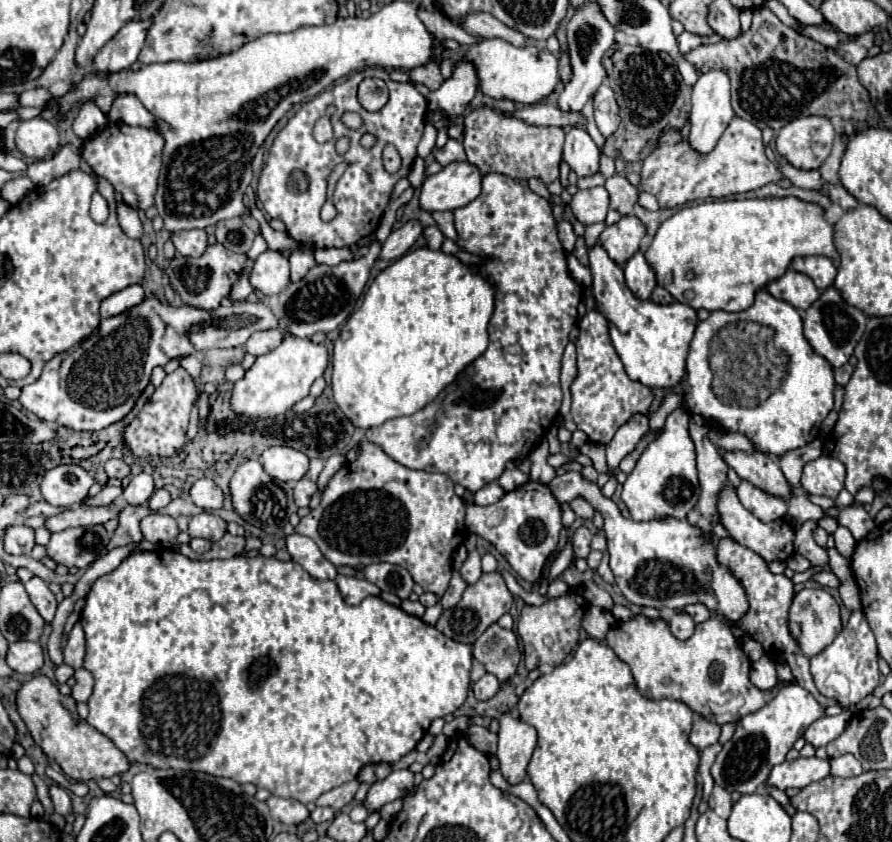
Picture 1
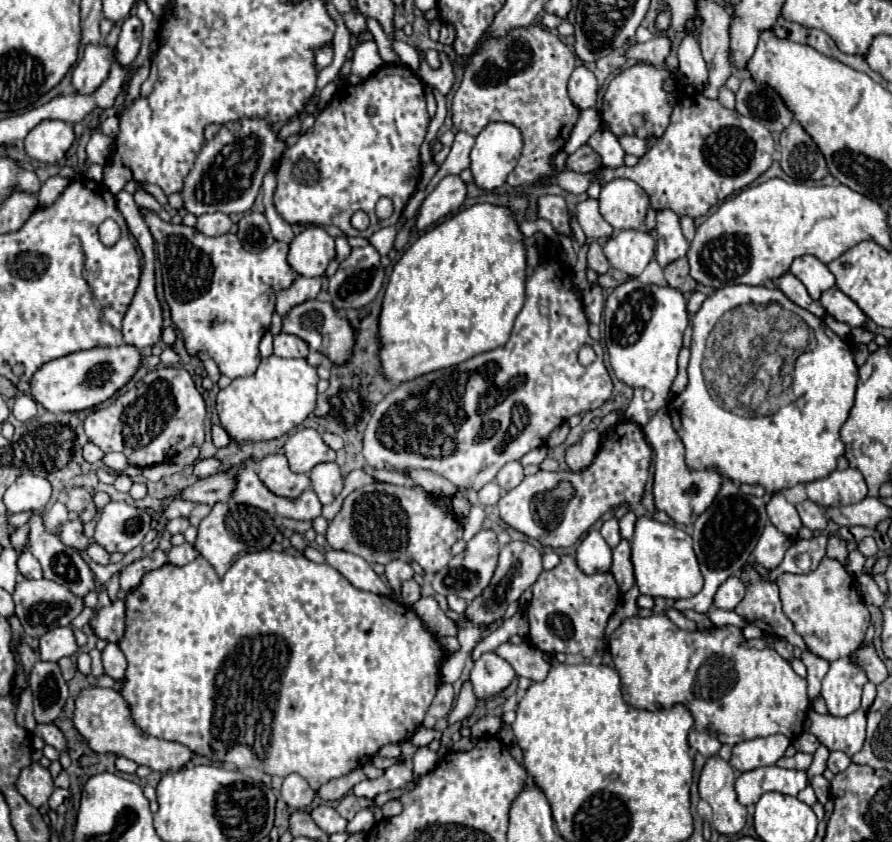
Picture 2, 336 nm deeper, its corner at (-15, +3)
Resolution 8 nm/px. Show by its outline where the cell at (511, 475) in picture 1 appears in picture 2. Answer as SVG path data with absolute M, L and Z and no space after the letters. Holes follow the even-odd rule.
M508 462L506 466L500 468L498 476L496 476L496 484L508 492L512 488L516 488L524 478L524 472L522 472L522 464L520 462Z

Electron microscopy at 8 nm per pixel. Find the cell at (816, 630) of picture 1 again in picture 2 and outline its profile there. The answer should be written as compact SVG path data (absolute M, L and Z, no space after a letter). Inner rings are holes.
M824 556L816 570L808 574L780 574L776 584L780 588L784 614L792 620L794 630L804 638L806 648L812 654L834 662L850 656L864 640L870 626L870 612L858 594L854 578L838 560Z

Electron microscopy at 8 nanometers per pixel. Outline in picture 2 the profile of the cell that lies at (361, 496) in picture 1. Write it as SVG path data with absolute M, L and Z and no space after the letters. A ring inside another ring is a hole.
M386 482L368 484L348 494L326 532L328 546L334 550L360 554L370 564L388 564L396 558L418 562L426 574L436 574L448 564L450 548L460 538L462 526L458 520L438 508L422 488L402 488Z

